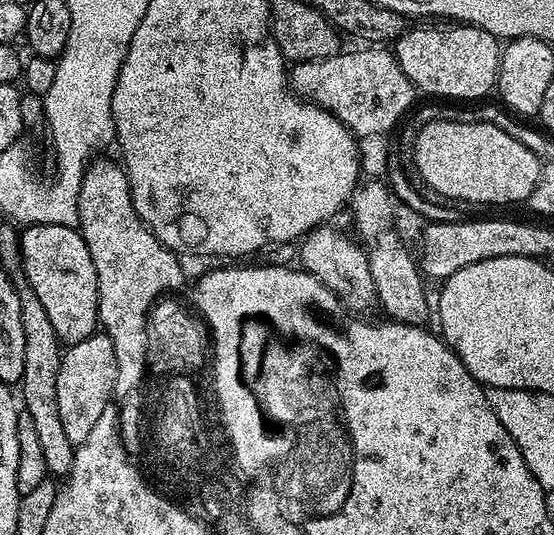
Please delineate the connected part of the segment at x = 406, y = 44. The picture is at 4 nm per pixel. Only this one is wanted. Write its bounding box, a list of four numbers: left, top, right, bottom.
[394,24,502,100]

